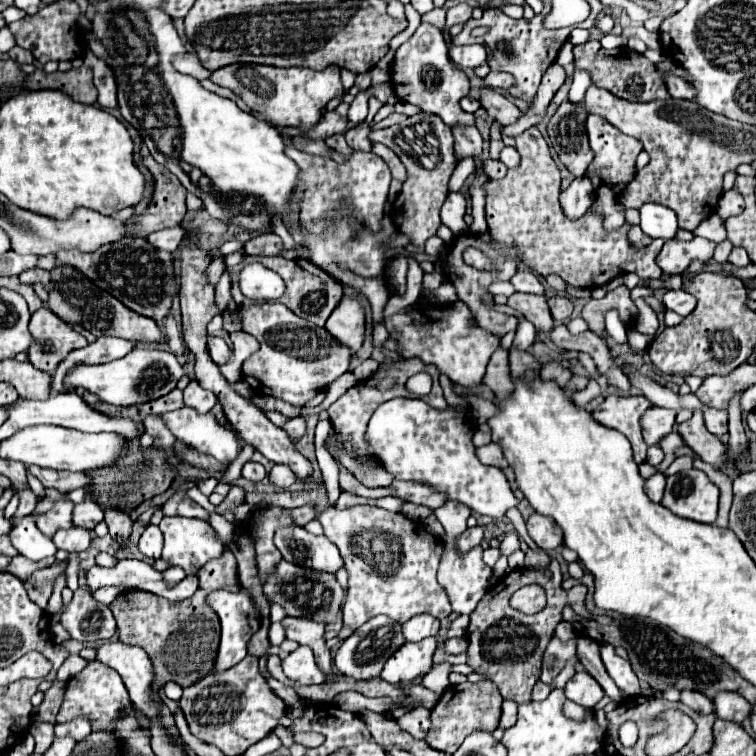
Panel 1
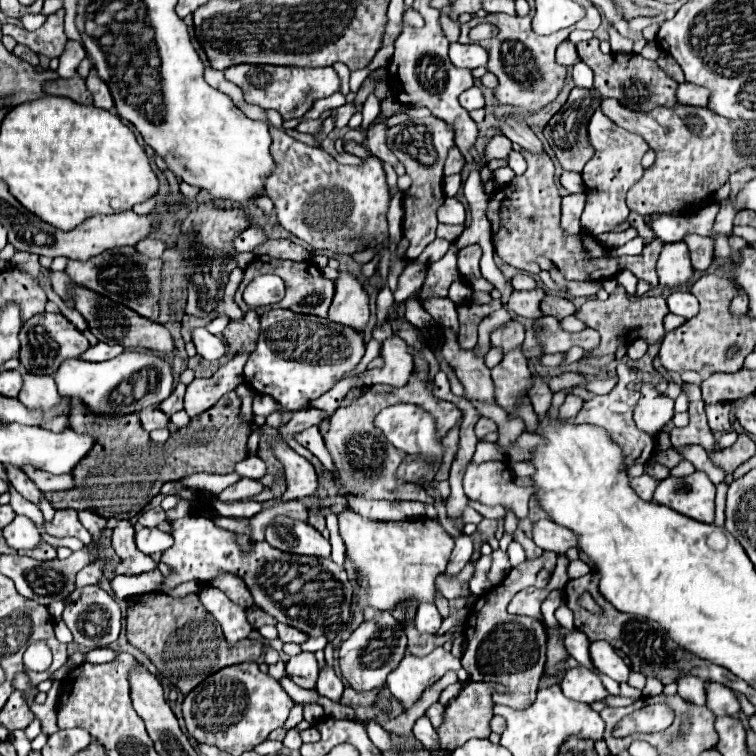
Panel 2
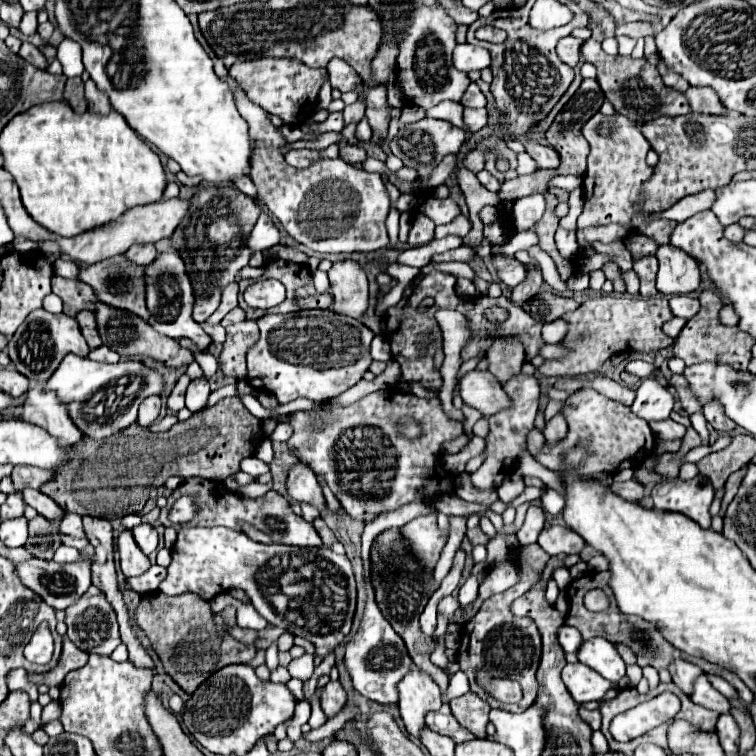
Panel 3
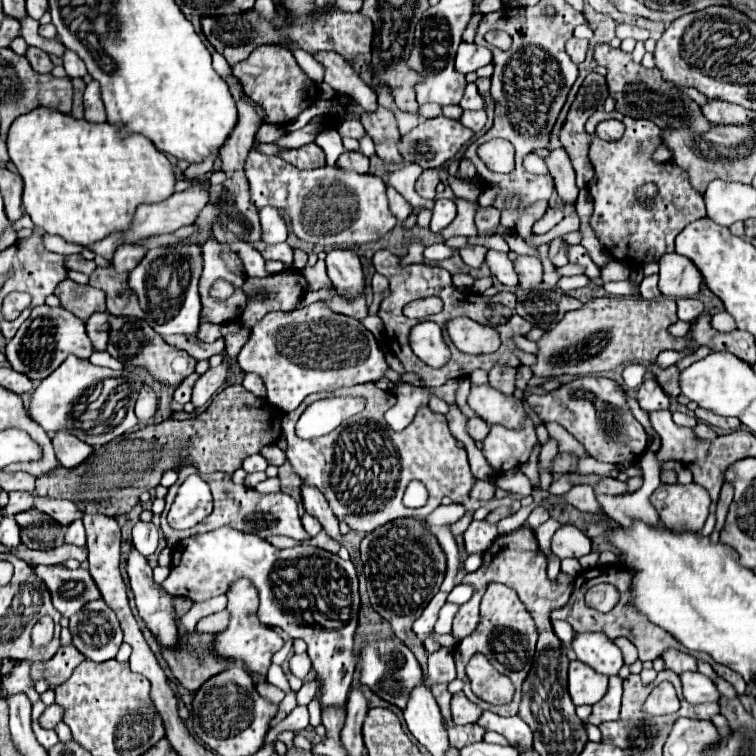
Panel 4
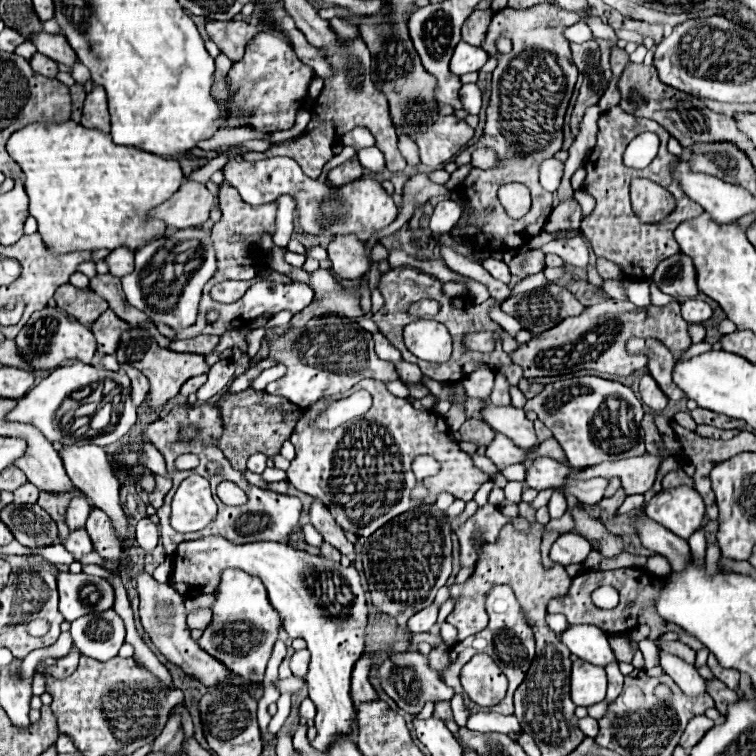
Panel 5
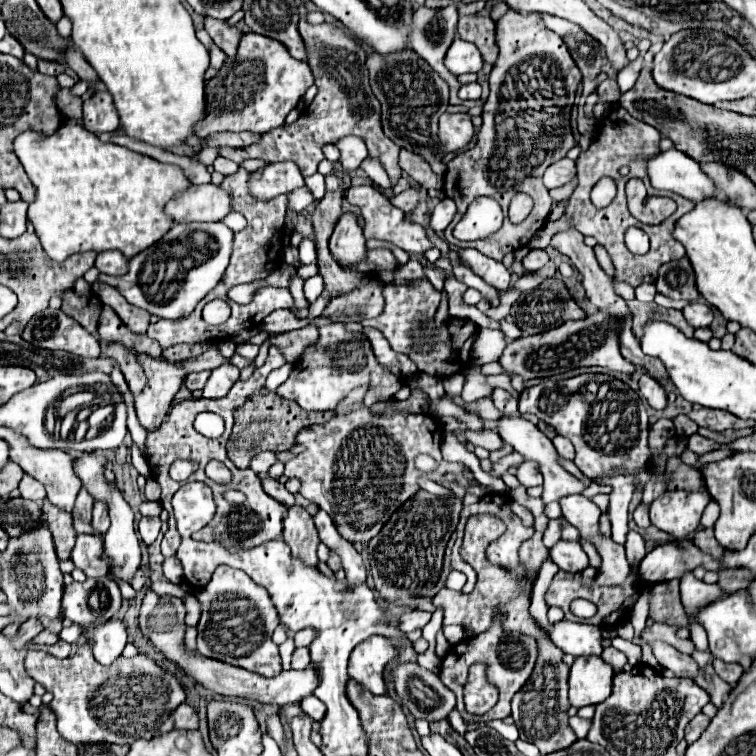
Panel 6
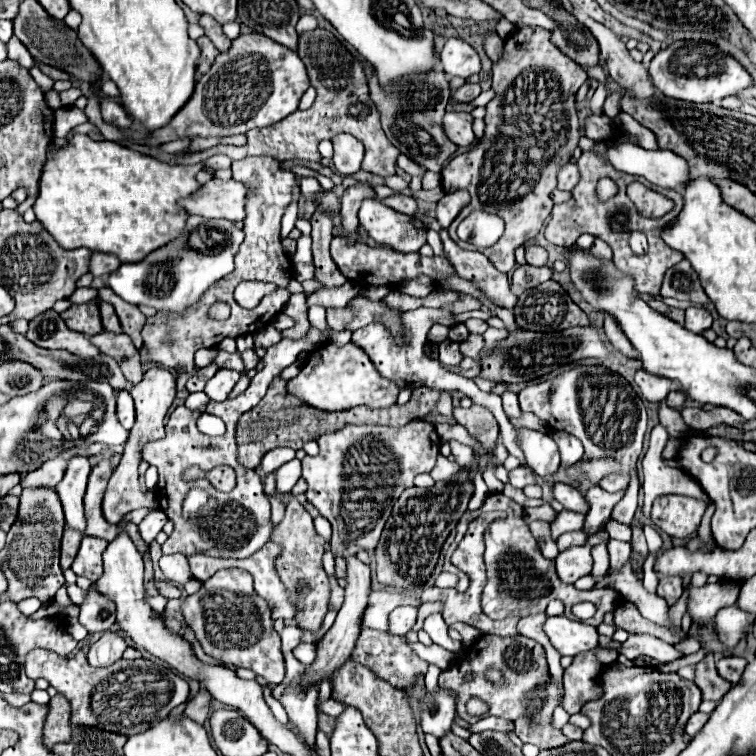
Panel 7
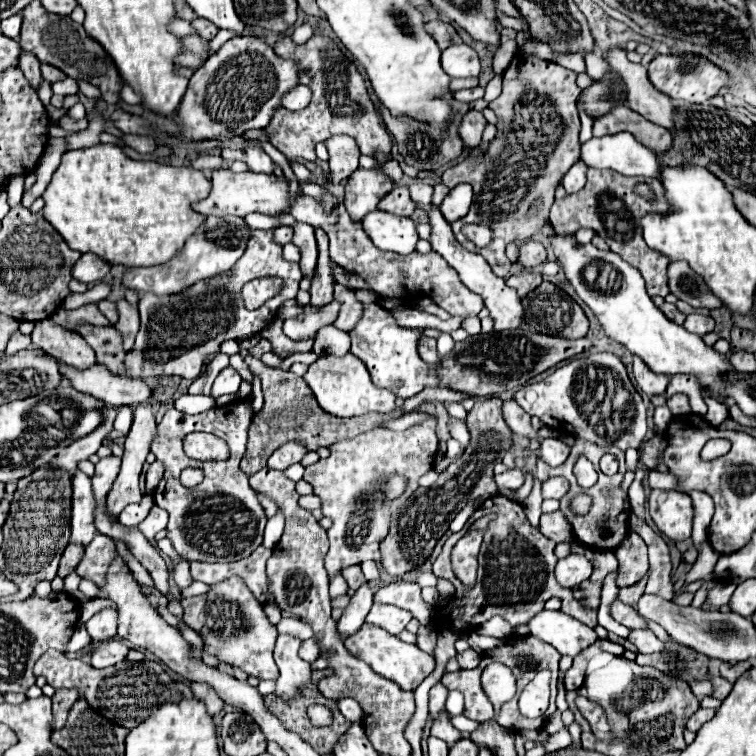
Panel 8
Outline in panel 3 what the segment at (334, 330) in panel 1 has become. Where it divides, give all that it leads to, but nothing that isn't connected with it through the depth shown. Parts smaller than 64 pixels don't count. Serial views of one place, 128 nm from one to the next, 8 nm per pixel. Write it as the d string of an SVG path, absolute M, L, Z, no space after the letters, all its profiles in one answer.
M338 260L328 270L328 278L334 296L332 310L352 318L364 316L368 308L368 280L360 264L354 260Z

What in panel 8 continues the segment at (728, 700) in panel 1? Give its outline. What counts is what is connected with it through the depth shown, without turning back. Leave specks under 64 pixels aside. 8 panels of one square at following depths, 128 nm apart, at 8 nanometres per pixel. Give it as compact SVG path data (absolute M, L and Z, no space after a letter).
M632 630L628 640L638 648L640 654L654 654L664 650L664 644L654 636L652 630Z

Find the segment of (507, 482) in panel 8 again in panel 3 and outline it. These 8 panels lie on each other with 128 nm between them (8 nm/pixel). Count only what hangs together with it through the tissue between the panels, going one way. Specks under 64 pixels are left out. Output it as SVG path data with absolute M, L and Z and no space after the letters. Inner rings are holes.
M556 414L548 424L546 424L546 430L544 430L544 436L546 436L546 442L550 444L550 446L554 446L554 444L558 444L564 436L566 436L566 432L568 432L568 428L566 428L566 422L564 422L564 416L560 416L560 414ZM565 567L557 568L554 571L553 578L560 590L566 589L572 581L569 570Z

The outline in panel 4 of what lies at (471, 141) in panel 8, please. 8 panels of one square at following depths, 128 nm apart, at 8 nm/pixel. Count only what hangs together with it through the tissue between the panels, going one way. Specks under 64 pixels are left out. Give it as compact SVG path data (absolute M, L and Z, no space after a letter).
M432 118L418 124L412 132L400 138L398 148L406 162L420 164L424 170L440 168L446 160L474 136L474 132L452 118Z

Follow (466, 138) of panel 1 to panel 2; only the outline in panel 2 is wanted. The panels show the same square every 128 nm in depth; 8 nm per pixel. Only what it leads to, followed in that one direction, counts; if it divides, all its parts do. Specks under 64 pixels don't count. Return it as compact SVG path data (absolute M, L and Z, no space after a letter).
M454 146L450 152L448 152L448 158L446 158L446 166L444 166L444 176L452 176L452 174L458 174L464 166L464 158L460 154L460 150Z

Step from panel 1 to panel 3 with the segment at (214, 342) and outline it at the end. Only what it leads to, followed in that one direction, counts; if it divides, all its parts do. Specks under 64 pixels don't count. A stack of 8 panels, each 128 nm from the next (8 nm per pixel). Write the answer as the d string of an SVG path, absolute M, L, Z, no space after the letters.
M178 250L162 252L150 266L144 266L144 278L146 278L146 308L150 310L148 324L154 326L160 334L166 334L170 338L190 338L200 348L212 346L210 336L200 328L198 322L192 320L192 308L194 308L194 288L190 284L190 278L186 274L186 266Z

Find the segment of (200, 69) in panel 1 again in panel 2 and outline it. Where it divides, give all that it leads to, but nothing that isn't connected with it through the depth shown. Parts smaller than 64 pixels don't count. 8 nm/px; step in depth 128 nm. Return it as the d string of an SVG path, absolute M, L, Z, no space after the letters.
M206 68L206 82L232 98L232 102L252 120L262 120L270 128L274 158L274 174L266 178L264 194L274 202L280 224L296 238L308 242L314 250L330 250L334 254L356 254L376 248L388 240L386 212L390 194L386 172L376 156L368 156L362 166L344 166L322 148L314 148L290 138L284 130L272 126L266 110L244 102L242 90L224 78L224 72Z

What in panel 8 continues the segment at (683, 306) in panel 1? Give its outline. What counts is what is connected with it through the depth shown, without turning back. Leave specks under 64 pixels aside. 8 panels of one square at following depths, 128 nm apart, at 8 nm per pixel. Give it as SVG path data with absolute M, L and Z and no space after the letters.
M688 314L686 316L686 322L684 322L684 328L692 334L698 334L698 336L704 336L708 332L714 330L714 320L710 316L700 316L700 314Z

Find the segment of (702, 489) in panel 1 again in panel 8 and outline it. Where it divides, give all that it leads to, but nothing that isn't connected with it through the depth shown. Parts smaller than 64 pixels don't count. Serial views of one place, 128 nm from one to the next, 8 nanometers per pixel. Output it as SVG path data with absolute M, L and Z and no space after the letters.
M668 490L666 498L658 500L650 494L650 516L658 530L676 542L684 542L692 534L692 500L688 494Z

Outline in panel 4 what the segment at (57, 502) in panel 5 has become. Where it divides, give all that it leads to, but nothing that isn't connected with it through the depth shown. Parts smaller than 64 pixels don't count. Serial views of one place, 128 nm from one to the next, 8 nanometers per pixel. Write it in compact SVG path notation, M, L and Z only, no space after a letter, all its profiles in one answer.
M228 386L224 388L220 394L216 394L210 402L210 406L206 408L206 412L202 412L198 418L194 420L166 420L162 424L156 426L148 426L144 430L126 434L124 438L118 436L114 438L110 444L94 448L94 454L88 462L84 462L78 468L66 470L62 466L58 466L54 472L40 476L36 480L36 494L42 498L62 498L62 500L72 500L78 504L78 508L82 512L88 514L108 514L108 516L118 516L122 512L130 512L136 504L138 504L138 496L144 490L152 490L160 484L160 476L166 470L178 470L176 464L180 460L188 460L192 462L200 474L210 474L210 472L228 472L232 474L234 470L242 468L242 460L258 454L264 446L274 444L280 434L282 434L282 418L286 416L284 410L278 410L276 406L270 406L270 402L266 402L264 398L254 396L252 392L248 392L244 386Z

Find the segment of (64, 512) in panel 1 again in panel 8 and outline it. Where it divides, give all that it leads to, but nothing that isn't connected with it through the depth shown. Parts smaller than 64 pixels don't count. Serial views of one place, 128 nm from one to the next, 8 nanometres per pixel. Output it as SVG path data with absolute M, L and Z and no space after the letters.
M96 534L90 546L86 546L84 560L80 562L76 572L82 578L92 580L96 586L102 586L102 582L106 582L106 568L110 568L110 562L116 556L118 552L116 552L114 540L104 534Z

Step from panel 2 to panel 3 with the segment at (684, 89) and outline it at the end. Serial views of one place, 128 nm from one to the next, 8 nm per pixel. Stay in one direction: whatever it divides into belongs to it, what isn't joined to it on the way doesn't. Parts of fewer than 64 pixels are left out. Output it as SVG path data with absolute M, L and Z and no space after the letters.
M692 86L684 94L686 94L686 98L688 98L690 106L692 106L692 112L710 114L710 116L722 116L722 114L726 114L726 108L720 104L718 96L710 88L694 88Z

